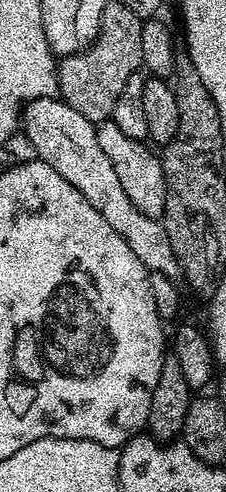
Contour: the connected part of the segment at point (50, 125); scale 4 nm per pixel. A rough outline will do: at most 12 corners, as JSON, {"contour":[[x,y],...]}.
{"contour":[[58,96],[28,100],[21,133],[129,243],[172,279],[162,220],[125,195],[96,122]]}

